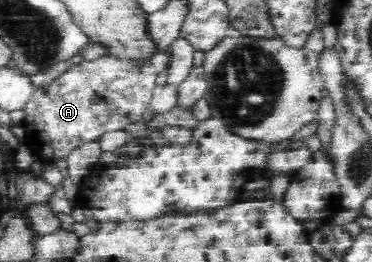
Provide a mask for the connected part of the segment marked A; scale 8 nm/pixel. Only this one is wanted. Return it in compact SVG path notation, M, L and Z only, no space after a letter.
M167 49L155 50L144 58L107 56L97 61L83 61L69 67L49 85L35 88L33 91L24 109L23 126L26 136L23 143L34 151L43 164L55 163L59 159L65 159L73 149L82 143L98 141L104 133L123 130L129 123L143 122L143 113L148 109L157 75L163 73L169 67L169 63L171 63L171 52Z

